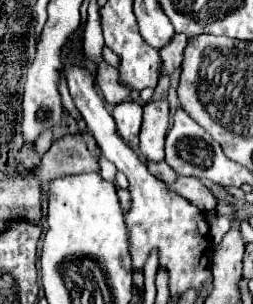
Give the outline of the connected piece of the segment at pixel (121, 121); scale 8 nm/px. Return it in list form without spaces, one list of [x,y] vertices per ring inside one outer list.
[[[125,100],[113,108],[117,132],[131,148],[137,148],[137,144],[139,144],[137,134],[139,134],[139,126],[141,126],[141,112],[143,112],[143,106],[135,100]]]

